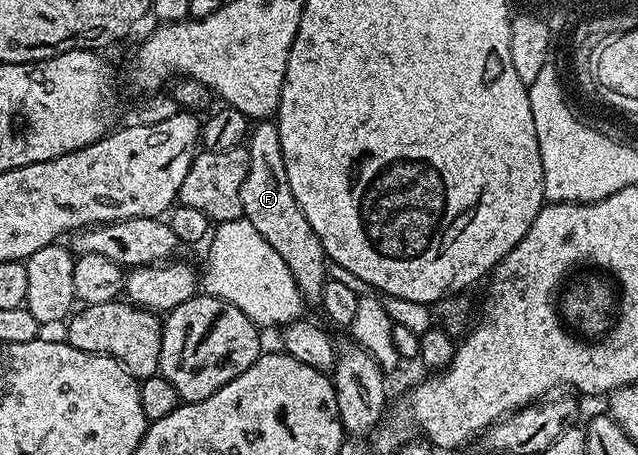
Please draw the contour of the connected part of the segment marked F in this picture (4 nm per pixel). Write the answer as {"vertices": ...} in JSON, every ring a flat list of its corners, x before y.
{"vertices":[[258,121,249,131,247,149,249,167,241,189,244,221,255,224,255,232,259,232,259,236,263,236,263,240,283,256,287,268,291,268,291,276,295,276,302,298,320,299,327,281,325,249,319,236,315,236,315,228,307,224,307,216,303,216,291,192,291,184,287,184,287,168,283,164,276,121]]}

